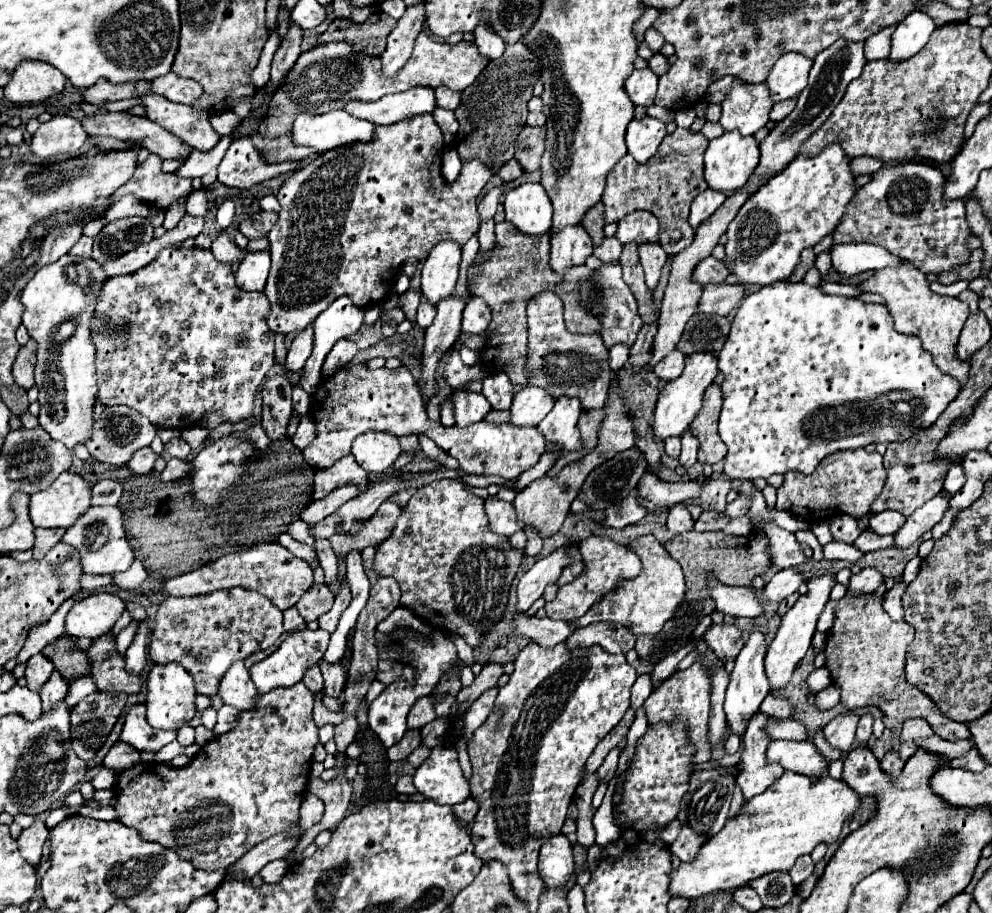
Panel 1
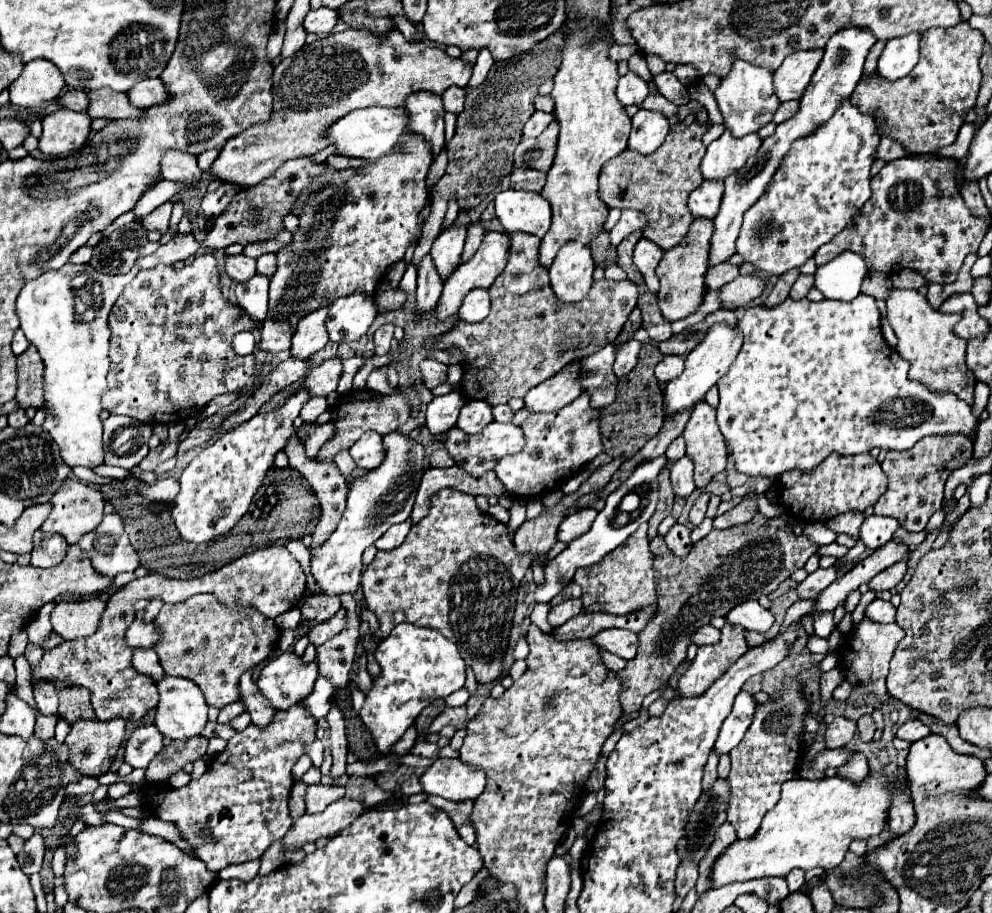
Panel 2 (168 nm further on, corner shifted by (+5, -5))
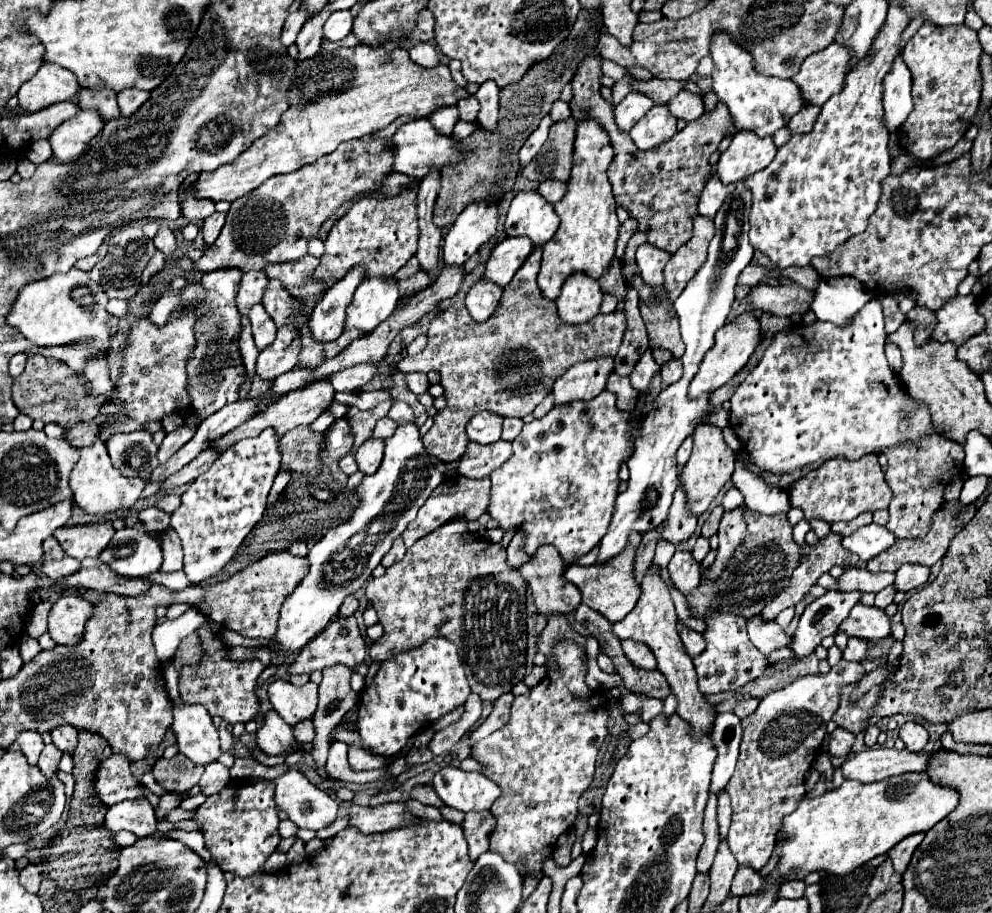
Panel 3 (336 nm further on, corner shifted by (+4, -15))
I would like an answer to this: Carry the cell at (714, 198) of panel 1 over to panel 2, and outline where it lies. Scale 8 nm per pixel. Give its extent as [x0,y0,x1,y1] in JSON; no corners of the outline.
[688,181,724,219]

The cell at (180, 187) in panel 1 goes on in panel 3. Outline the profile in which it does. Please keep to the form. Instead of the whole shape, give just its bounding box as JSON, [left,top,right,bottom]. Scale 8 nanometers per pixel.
[153,227,177,257]

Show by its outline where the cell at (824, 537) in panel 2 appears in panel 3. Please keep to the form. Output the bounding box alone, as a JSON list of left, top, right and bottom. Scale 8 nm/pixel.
[843,523,895,561]

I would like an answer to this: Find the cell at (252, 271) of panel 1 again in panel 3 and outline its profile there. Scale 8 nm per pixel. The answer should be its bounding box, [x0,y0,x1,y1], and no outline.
[249,305,277,351]

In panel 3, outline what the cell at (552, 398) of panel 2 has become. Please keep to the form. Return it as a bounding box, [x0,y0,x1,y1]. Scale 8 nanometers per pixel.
[553,355,615,405]

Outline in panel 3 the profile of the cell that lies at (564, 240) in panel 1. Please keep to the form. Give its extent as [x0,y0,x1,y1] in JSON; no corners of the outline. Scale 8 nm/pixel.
[557,275,603,325]

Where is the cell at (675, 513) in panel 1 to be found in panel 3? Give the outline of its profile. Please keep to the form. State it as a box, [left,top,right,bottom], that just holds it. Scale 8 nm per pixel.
[667,551,701,595]

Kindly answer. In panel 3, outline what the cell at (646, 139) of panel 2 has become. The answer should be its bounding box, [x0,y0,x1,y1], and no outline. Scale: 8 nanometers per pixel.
[629,105,677,151]

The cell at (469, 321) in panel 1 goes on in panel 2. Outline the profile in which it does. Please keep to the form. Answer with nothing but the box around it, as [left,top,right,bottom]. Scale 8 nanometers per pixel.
[458,289,490,323]

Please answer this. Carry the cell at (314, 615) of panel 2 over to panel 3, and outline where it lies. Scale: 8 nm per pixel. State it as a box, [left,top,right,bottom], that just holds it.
[339,595,359,617]

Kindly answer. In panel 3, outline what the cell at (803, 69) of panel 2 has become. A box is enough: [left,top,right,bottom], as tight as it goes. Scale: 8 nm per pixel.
[793,43,853,107]

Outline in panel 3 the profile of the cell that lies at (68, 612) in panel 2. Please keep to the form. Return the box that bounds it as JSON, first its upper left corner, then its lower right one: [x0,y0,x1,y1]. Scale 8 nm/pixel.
[49,597,93,645]

